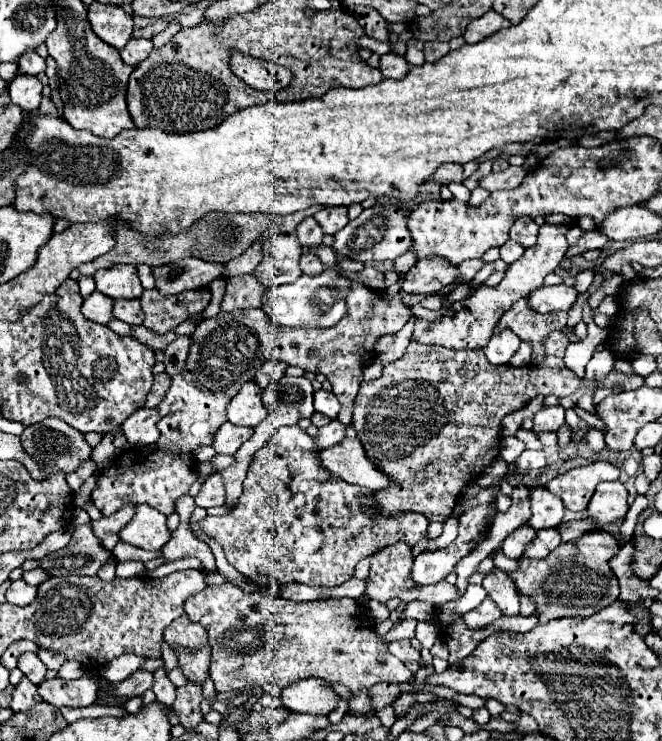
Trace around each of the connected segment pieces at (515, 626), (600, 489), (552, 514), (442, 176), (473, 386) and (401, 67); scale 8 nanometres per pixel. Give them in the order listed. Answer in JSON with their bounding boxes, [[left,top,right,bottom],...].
[[504,614,538,632],[586,482,628,526],[526,486,564,530],[430,164,466,184],[352,330,582,522],[380,54,410,78]]

